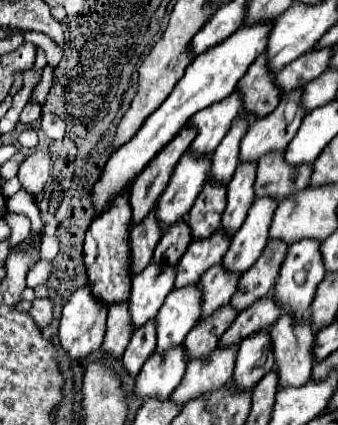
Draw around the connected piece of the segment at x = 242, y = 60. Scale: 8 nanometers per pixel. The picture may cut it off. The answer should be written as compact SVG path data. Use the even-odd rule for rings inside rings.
M262 20L260 24L242 26L230 38L206 50L204 54L198 54L192 60L192 64L186 68L186 74L178 80L178 84L174 86L166 102L162 102L160 108L138 130L138 134L130 142L126 142L122 148L118 148L108 160L100 176L100 182L94 186L94 192L92 192L96 214L104 212L104 206L106 202L110 202L110 196L118 196L118 190L122 186L132 184L132 180L140 174L146 162L150 162L150 158L156 156L174 138L174 132L180 132L196 112L200 112L202 108L214 102L220 102L222 98L230 96L232 90L236 90L236 84L246 74L246 68L266 50L266 40L272 26L274 26L272 20Z

